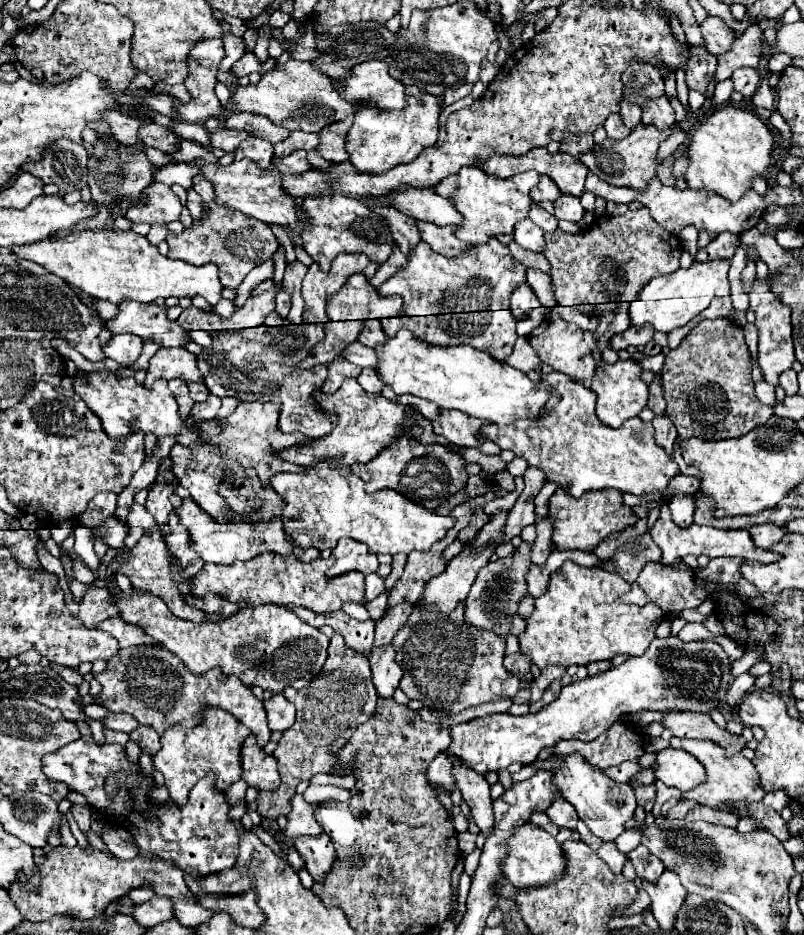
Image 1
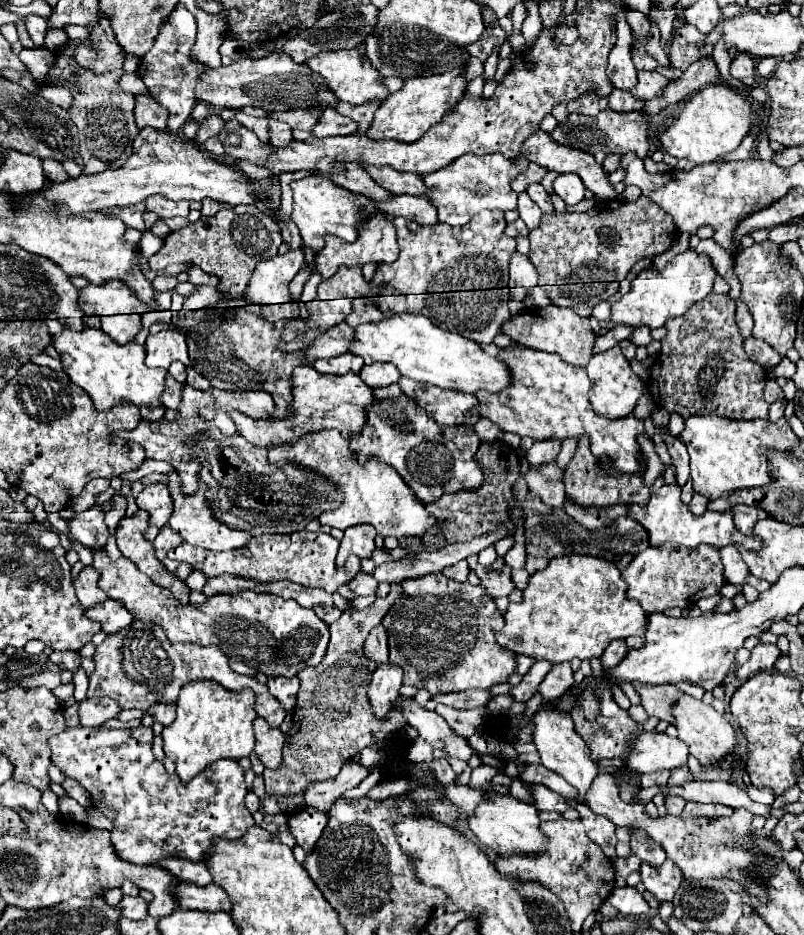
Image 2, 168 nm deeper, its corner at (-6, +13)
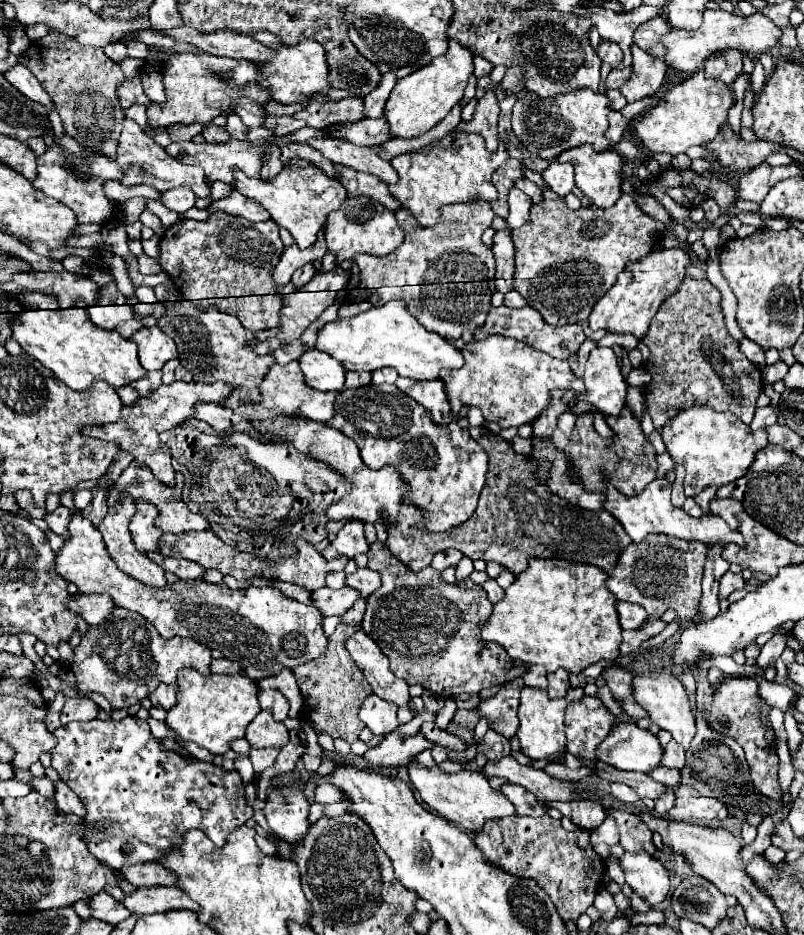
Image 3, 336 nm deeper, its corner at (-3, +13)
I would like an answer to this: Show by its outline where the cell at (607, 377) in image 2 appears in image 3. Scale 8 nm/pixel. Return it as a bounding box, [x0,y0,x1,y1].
[573,348,627,416]

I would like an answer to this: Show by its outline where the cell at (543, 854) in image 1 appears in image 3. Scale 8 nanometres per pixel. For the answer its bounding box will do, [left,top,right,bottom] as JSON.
[409,766,515,834]

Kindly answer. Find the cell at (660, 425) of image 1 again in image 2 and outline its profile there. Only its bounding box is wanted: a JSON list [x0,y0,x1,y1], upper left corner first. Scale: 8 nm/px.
[662,432,688,486]

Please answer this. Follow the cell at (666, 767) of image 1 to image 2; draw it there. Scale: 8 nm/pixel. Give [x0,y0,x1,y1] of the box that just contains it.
[626,732,688,774]

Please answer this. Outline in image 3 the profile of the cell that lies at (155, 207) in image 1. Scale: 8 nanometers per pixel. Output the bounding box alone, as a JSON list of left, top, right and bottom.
[159,186,195,214]

